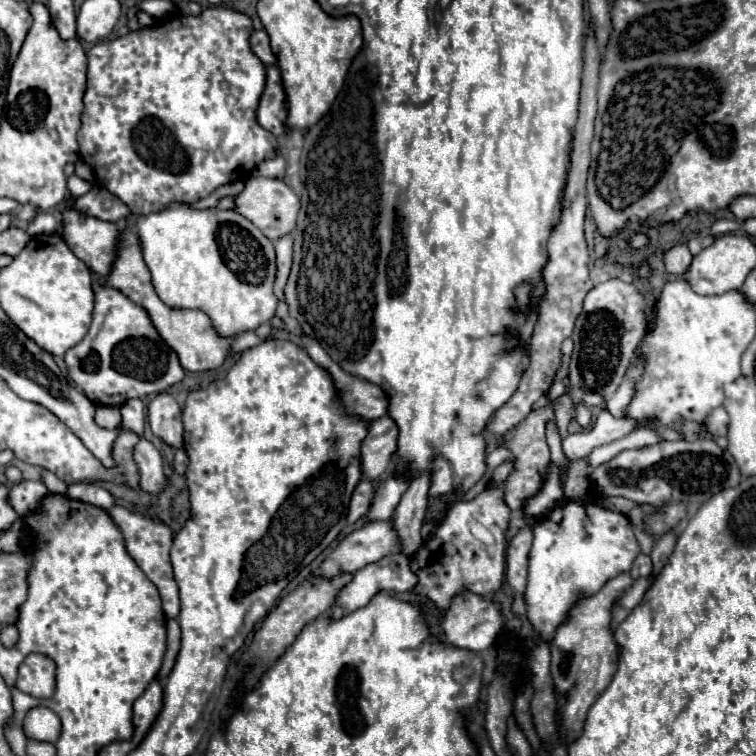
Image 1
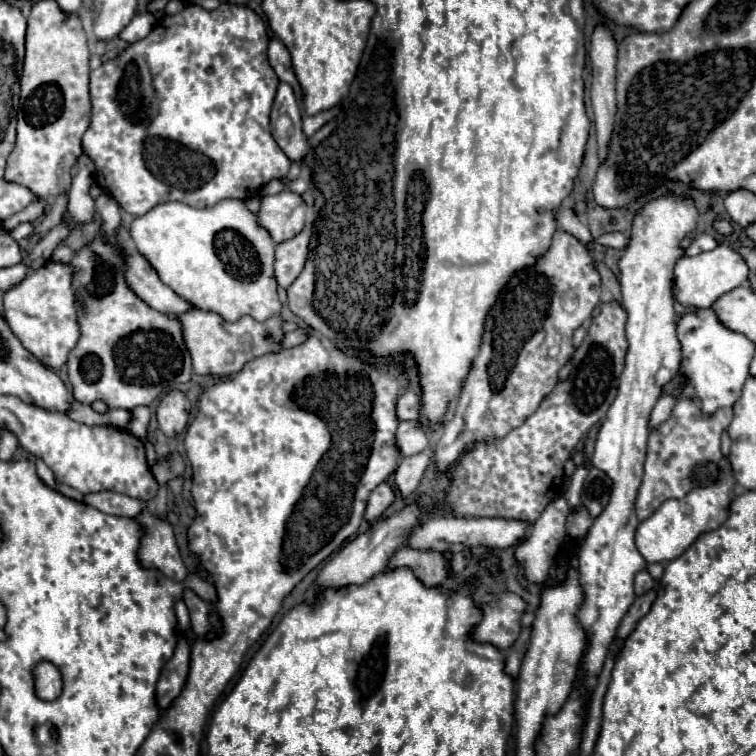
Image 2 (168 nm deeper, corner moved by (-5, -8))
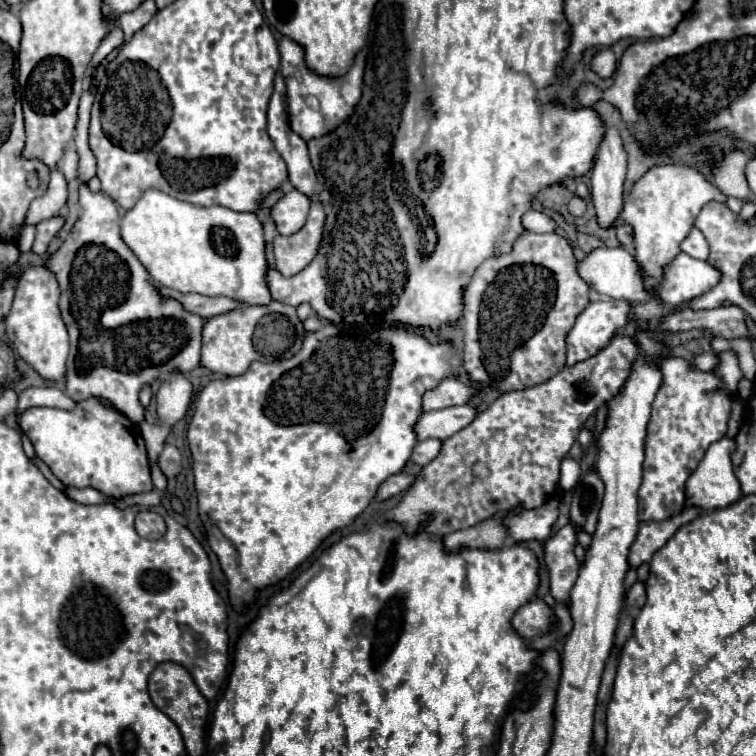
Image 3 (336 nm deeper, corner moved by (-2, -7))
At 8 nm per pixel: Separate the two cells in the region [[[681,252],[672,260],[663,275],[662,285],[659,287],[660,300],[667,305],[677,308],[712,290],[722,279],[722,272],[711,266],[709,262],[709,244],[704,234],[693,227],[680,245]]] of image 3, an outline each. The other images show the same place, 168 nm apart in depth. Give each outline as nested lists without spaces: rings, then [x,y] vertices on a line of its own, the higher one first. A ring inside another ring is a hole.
[[[693,227],[690,233],[680,245],[681,251],[691,256],[691,258],[699,258],[699,260],[709,259],[709,244],[704,234]]]
[[[681,251],[668,265],[665,275],[663,275],[662,285],[659,287],[659,297],[673,308],[681,307],[681,305],[689,304],[694,298],[702,296],[708,290],[712,290],[721,279],[722,272],[711,266],[709,259],[691,258]]]

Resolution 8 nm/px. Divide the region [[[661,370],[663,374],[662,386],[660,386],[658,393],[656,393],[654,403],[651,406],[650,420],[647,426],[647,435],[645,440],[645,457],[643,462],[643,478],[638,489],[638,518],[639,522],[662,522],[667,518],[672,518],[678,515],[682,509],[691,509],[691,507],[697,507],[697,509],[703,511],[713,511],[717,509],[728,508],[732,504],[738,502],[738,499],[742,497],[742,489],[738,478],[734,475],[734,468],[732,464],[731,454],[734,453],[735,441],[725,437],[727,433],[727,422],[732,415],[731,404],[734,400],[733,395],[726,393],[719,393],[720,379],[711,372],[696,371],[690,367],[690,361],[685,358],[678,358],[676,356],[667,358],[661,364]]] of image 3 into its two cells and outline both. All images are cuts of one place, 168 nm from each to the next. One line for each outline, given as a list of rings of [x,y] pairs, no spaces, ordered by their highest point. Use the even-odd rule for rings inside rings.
[[[676,356],[667,358],[661,364],[662,386],[656,393],[651,406],[650,420],[645,440],[643,478],[638,489],[639,522],[662,522],[678,515],[685,505],[685,483],[698,469],[708,447],[725,437],[727,422],[732,415],[733,395],[719,393],[720,379],[711,372],[696,371],[690,367],[690,361]]]
[[[727,437],[713,442],[708,447],[704,459],[700,462],[698,469],[694,471],[685,483],[685,505],[683,509],[697,509],[703,511],[713,511],[728,508],[738,502],[742,497],[742,489],[738,478],[734,475],[731,454],[734,453],[735,441]]]

